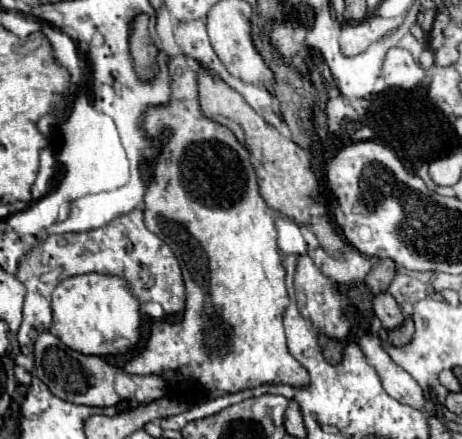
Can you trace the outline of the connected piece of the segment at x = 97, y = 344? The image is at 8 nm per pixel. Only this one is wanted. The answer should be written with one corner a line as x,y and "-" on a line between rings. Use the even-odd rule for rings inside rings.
81,274
59,282
53,292
53,330
71,350
95,356
115,356
133,350
141,338
139,300
121,276

